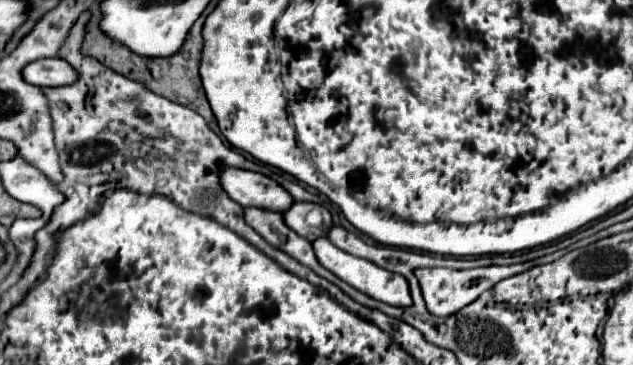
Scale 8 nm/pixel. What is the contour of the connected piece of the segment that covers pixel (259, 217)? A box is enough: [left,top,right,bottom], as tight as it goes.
[244,207,272,245]

